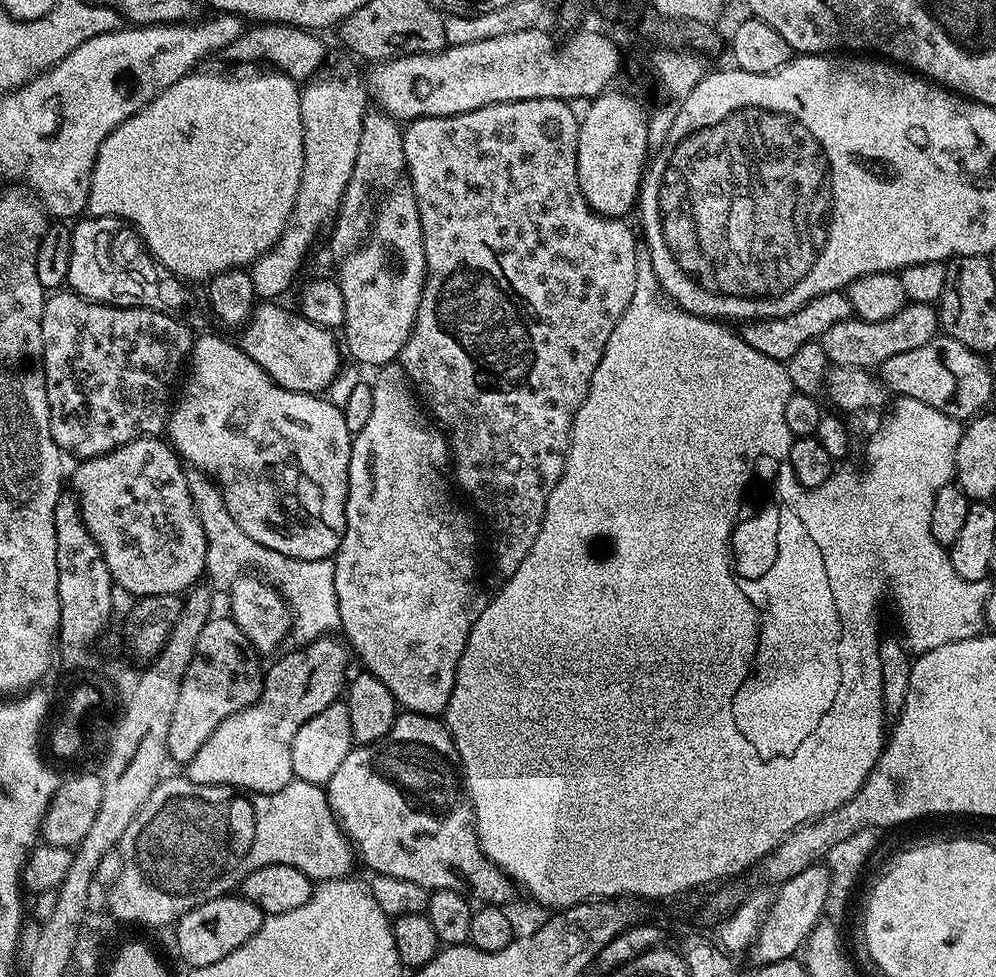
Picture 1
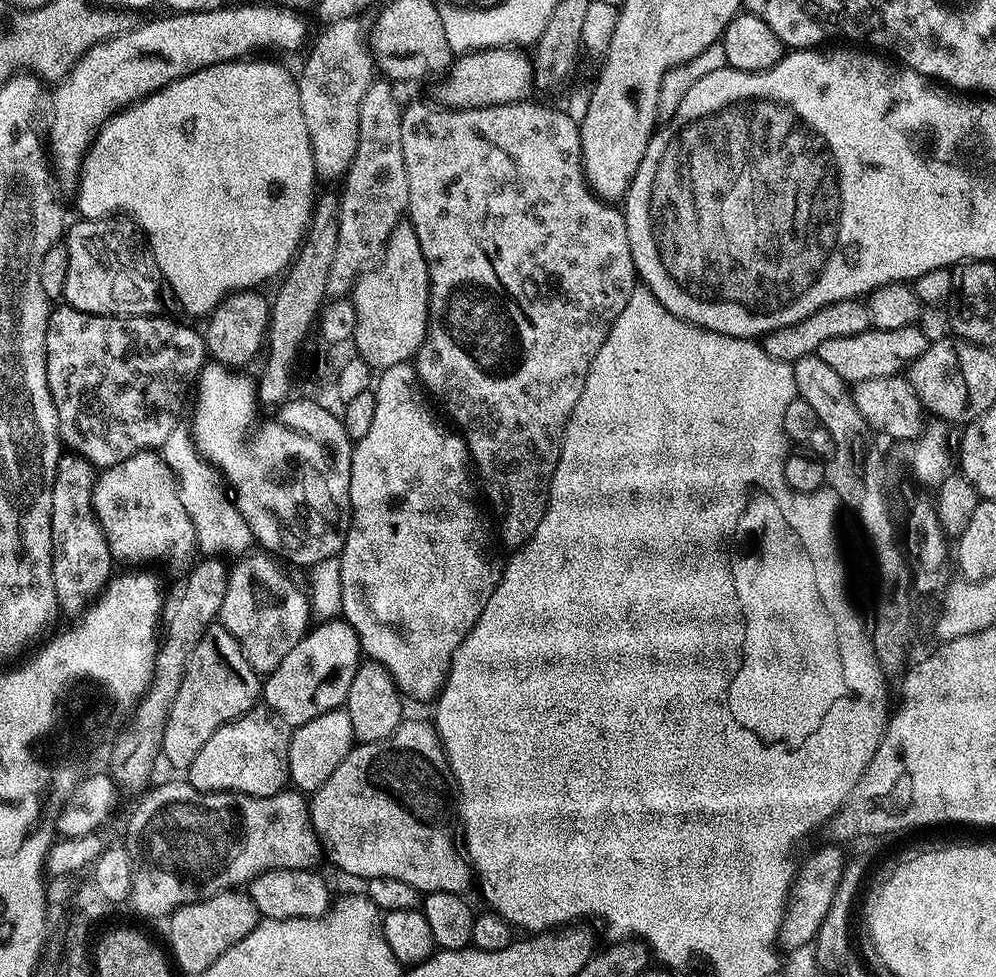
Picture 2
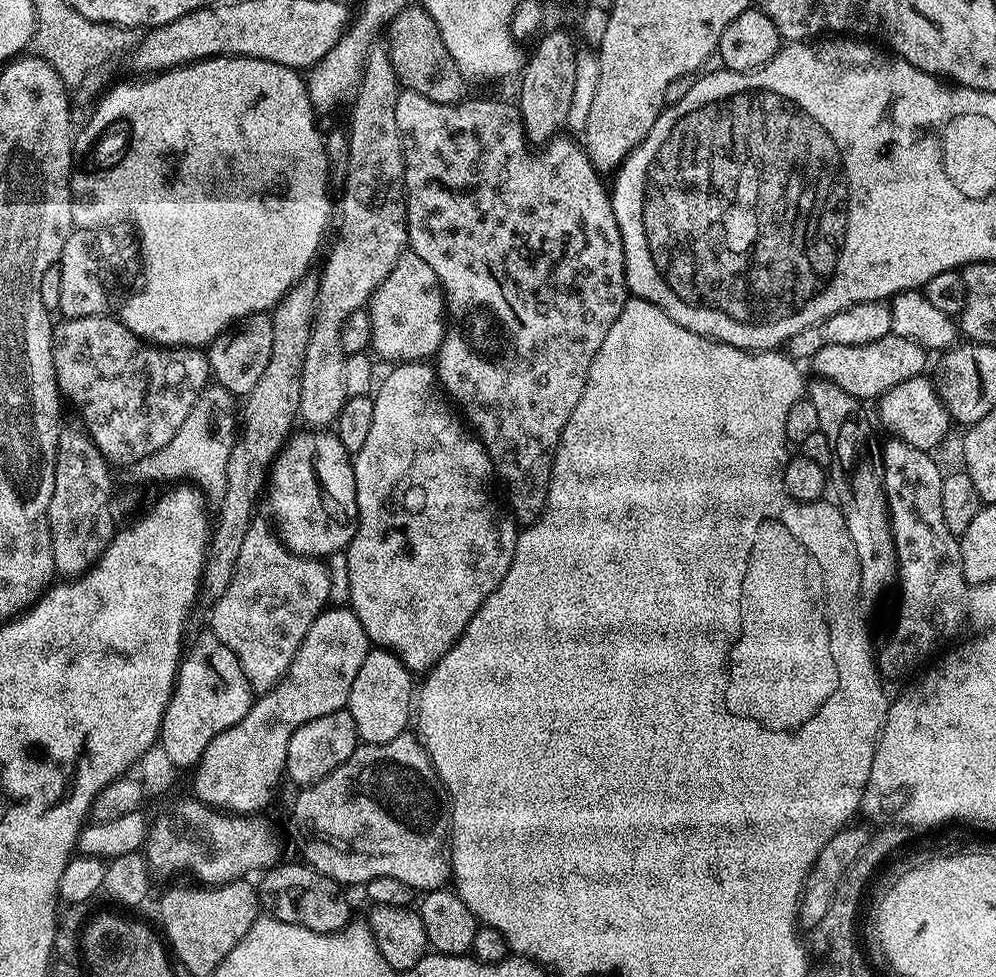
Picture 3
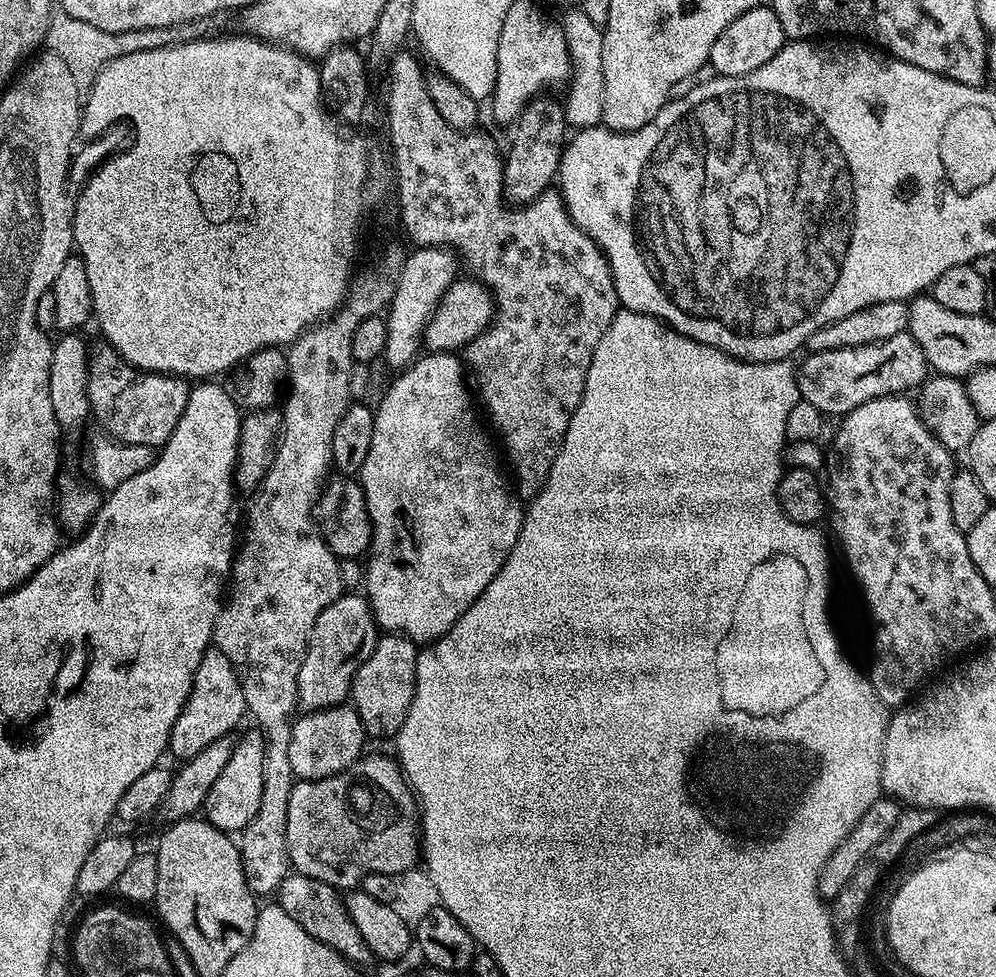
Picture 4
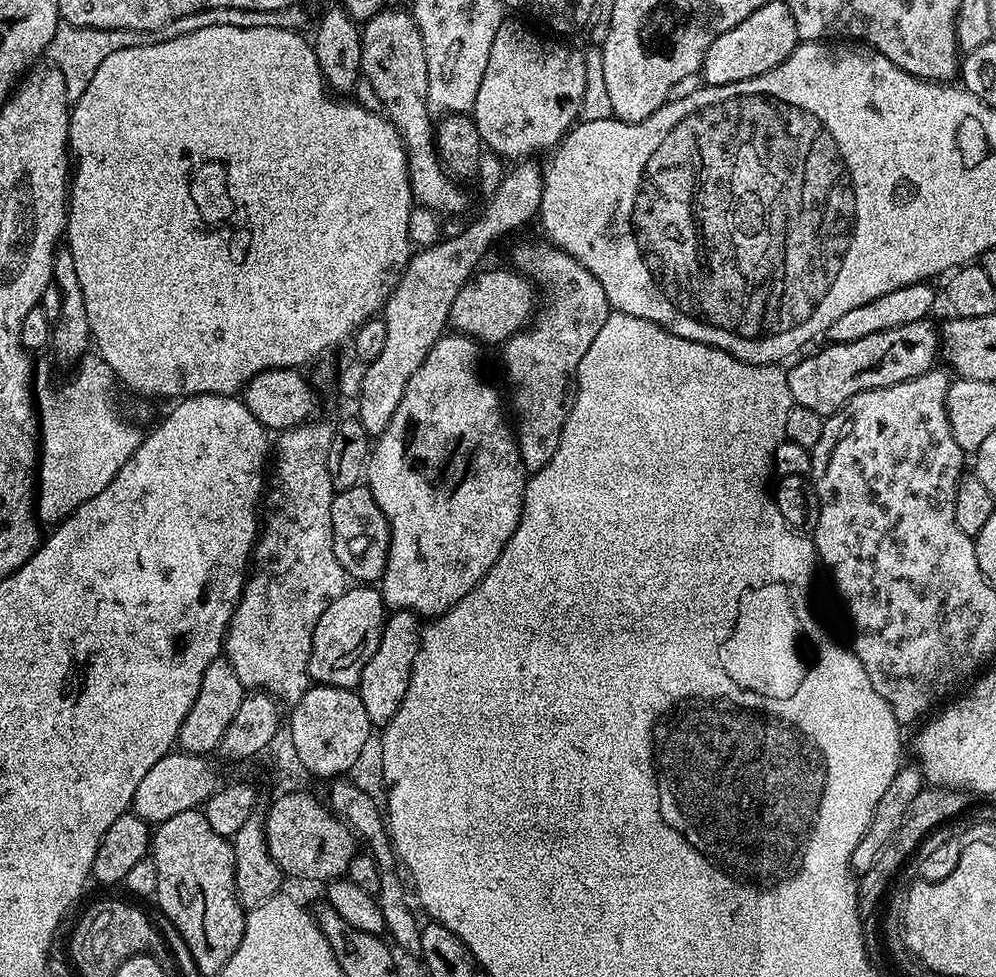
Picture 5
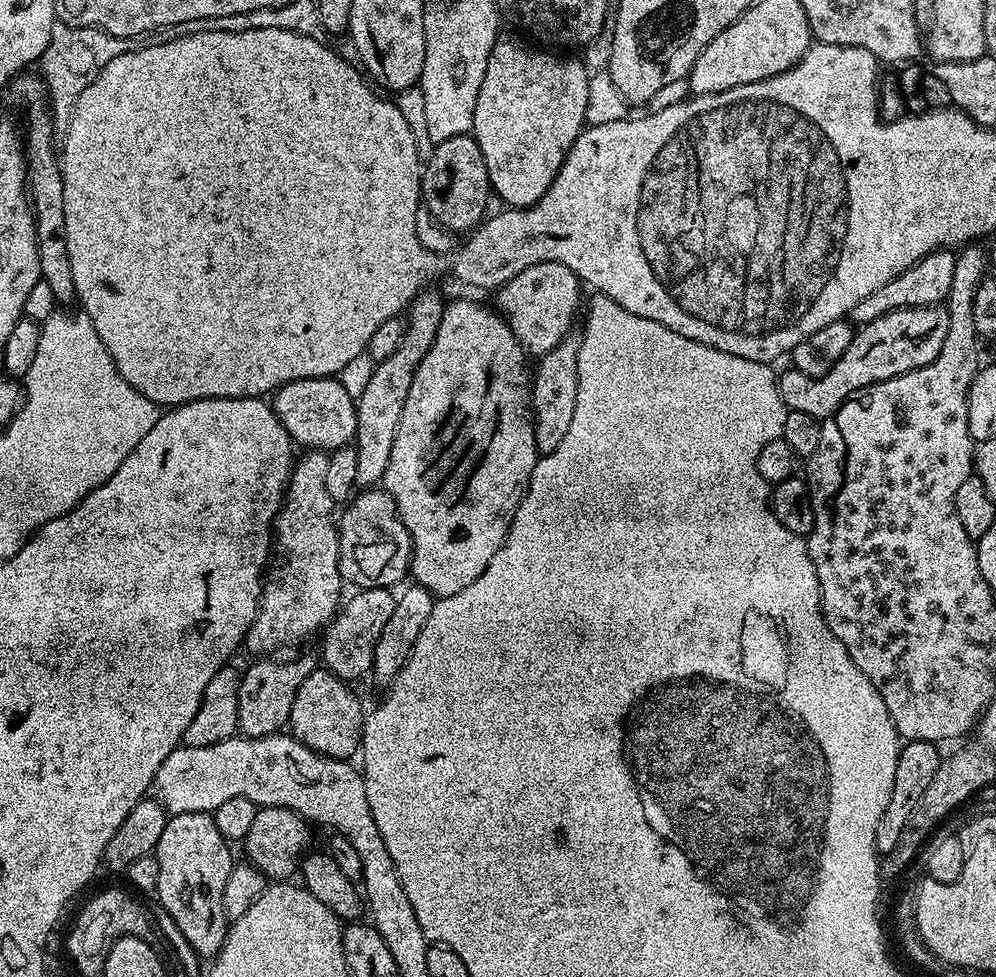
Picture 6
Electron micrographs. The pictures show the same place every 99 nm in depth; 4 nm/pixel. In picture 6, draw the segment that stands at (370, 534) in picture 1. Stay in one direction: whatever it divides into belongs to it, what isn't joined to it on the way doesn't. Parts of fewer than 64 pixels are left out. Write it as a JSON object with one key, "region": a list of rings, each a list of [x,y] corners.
{"region":[[[456,300],[453,304],[451,301],[445,307],[434,346],[430,346],[426,358],[422,358],[422,362],[410,382],[410,394],[406,394],[406,402],[402,406],[398,434],[394,434],[394,450],[390,450],[390,464],[386,466],[386,474],[382,481],[384,489],[394,498],[398,514],[412,539],[411,579],[415,583],[421,584],[436,598],[458,594],[458,590],[466,590],[466,586],[470,586],[470,582],[474,582],[474,578],[478,578],[482,574],[482,570],[486,570],[490,558],[494,558],[494,554],[498,554],[498,550],[508,533],[508,528],[512,524],[512,516],[516,513],[516,507],[520,505],[524,491],[528,489],[528,479],[538,459],[536,421],[530,407],[532,399],[530,364],[528,368],[530,357],[510,330],[508,321],[500,315],[499,311],[489,308],[484,304],[475,304],[472,300]]]}

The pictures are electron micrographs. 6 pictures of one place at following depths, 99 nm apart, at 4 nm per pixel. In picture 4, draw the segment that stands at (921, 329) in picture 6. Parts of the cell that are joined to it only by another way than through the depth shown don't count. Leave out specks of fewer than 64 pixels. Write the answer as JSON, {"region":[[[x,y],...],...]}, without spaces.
{"region":[[[907,331],[882,342],[842,350],[822,350],[805,357],[798,364],[796,374],[800,399],[810,402],[810,406],[818,406],[818,410],[828,418],[843,418],[860,404],[879,396],[911,393],[911,388],[912,391],[919,389],[930,375],[922,346],[918,346]]]}

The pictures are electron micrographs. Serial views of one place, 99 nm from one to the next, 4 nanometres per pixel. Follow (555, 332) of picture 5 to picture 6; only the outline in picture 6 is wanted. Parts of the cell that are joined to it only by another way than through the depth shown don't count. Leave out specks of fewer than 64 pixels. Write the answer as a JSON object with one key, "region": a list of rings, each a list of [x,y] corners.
{"region":[[[570,334],[554,350],[539,357],[534,375],[530,380],[532,399],[530,407],[536,421],[536,451],[540,456],[558,450],[566,430],[570,430],[570,422],[574,419],[574,406],[578,402],[578,350],[581,337]]]}

